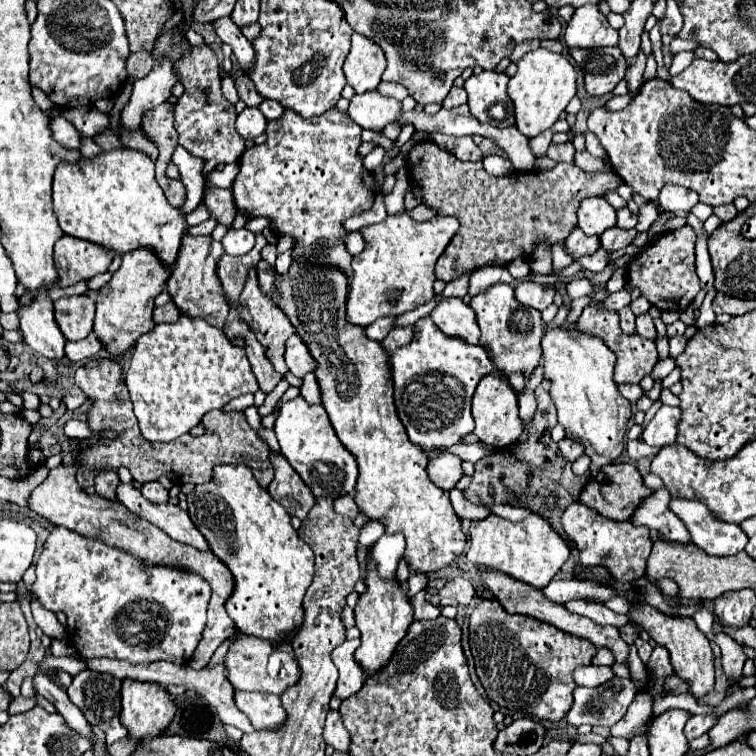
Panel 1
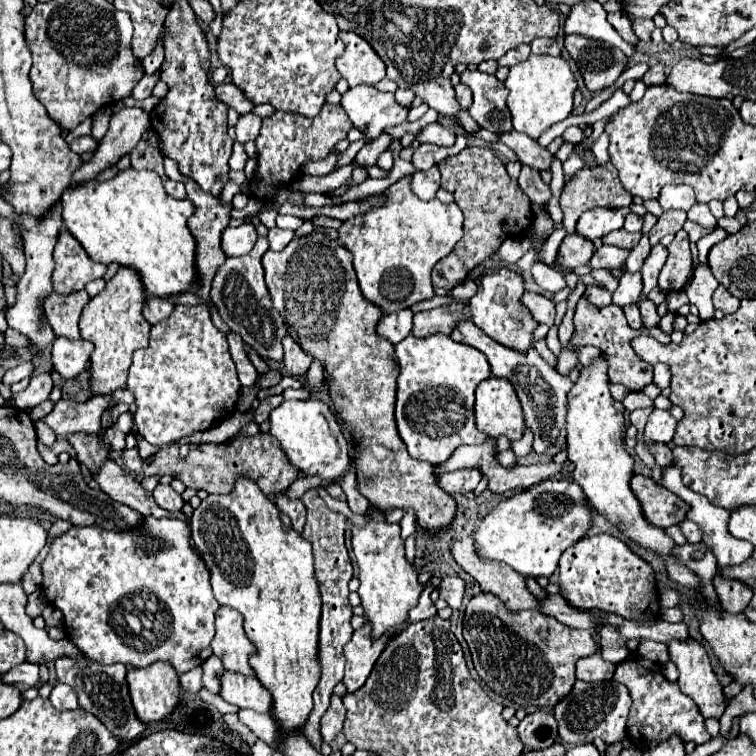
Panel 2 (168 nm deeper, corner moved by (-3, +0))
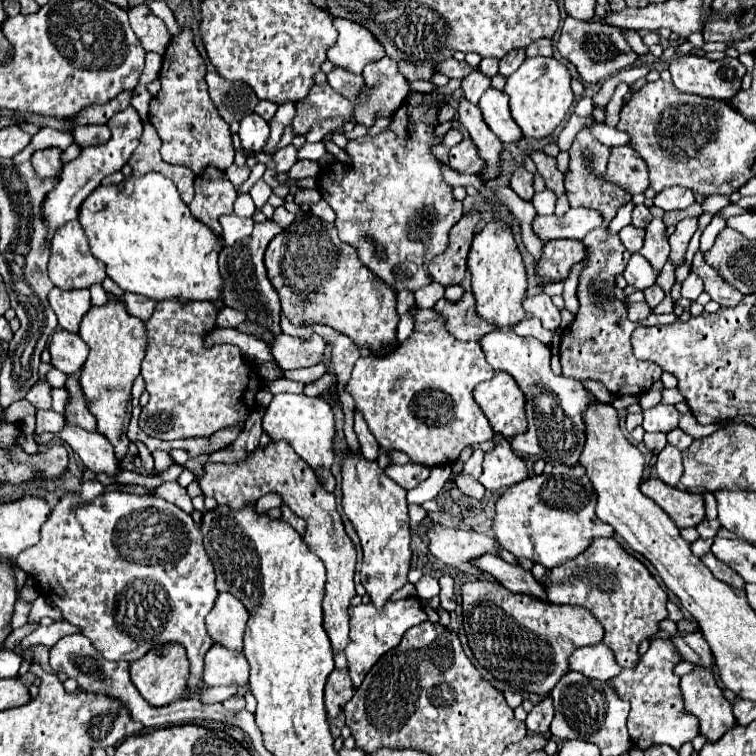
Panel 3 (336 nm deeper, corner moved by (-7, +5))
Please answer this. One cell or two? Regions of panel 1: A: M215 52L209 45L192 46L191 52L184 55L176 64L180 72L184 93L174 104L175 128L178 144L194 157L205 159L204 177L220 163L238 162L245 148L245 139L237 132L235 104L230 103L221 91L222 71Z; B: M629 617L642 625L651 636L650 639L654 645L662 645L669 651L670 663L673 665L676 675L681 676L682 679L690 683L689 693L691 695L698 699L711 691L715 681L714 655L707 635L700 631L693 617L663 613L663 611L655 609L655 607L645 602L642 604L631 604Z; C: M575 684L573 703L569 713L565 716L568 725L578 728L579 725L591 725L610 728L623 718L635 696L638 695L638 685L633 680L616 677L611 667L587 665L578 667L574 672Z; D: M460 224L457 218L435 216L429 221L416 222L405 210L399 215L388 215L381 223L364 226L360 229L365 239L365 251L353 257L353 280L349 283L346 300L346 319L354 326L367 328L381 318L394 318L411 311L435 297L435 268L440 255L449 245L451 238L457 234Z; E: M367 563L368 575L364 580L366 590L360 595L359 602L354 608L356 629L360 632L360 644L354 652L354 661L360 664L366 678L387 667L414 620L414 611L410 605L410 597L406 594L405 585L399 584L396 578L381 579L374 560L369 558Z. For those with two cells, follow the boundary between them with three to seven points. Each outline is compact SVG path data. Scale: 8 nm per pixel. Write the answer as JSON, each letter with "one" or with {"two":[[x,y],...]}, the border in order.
{"A":"one","B":"one","C":{"two":[[615,676],[596,687],[578,687]]},"D":"one","E":"one"}

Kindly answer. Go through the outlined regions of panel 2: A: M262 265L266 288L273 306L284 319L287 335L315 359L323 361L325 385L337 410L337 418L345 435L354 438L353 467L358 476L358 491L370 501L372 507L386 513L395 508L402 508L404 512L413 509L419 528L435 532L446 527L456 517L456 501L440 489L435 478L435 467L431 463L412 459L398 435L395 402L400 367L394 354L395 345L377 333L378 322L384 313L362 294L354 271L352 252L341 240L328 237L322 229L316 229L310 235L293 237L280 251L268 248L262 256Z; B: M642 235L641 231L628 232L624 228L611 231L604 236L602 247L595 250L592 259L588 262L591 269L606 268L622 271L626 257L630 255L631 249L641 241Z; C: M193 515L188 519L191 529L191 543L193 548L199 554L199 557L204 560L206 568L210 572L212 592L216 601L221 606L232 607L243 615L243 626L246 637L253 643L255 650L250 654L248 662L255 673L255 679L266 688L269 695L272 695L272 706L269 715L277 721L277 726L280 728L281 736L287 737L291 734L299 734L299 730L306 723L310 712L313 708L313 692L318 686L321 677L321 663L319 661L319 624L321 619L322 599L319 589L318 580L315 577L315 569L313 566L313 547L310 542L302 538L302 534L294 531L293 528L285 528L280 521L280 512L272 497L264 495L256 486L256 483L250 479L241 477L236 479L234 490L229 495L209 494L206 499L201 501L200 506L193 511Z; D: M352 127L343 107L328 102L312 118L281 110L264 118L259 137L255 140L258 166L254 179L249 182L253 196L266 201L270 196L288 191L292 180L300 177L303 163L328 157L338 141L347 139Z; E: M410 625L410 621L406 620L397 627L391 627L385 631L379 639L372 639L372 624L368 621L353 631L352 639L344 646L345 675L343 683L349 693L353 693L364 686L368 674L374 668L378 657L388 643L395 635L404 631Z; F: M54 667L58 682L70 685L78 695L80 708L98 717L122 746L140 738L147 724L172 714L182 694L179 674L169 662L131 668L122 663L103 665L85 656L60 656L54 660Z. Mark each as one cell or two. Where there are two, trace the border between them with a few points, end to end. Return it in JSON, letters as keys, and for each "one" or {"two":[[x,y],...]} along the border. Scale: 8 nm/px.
{"A":"one","B":{"two":[[603,244],[611,244],[630,250]]},"C":"one","D":"one","E":"one","F":{"two":[[128,667],[125,681],[131,705],[135,710],[135,714],[147,723]]}}

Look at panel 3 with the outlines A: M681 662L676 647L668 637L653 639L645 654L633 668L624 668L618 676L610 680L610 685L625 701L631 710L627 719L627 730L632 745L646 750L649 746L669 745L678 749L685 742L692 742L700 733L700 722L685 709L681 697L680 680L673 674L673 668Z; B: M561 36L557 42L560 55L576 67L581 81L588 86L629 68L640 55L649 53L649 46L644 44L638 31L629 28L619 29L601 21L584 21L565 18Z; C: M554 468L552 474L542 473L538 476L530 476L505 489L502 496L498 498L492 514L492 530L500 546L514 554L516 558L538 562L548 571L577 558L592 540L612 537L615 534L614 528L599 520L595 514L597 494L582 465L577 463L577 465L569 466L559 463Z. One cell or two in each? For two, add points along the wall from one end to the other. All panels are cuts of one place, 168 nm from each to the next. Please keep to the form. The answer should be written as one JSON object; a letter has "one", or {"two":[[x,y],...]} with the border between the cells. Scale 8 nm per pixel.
{"A":"one","B":{"two":[[620,29],[629,47],[638,56]]},"C":"one"}

